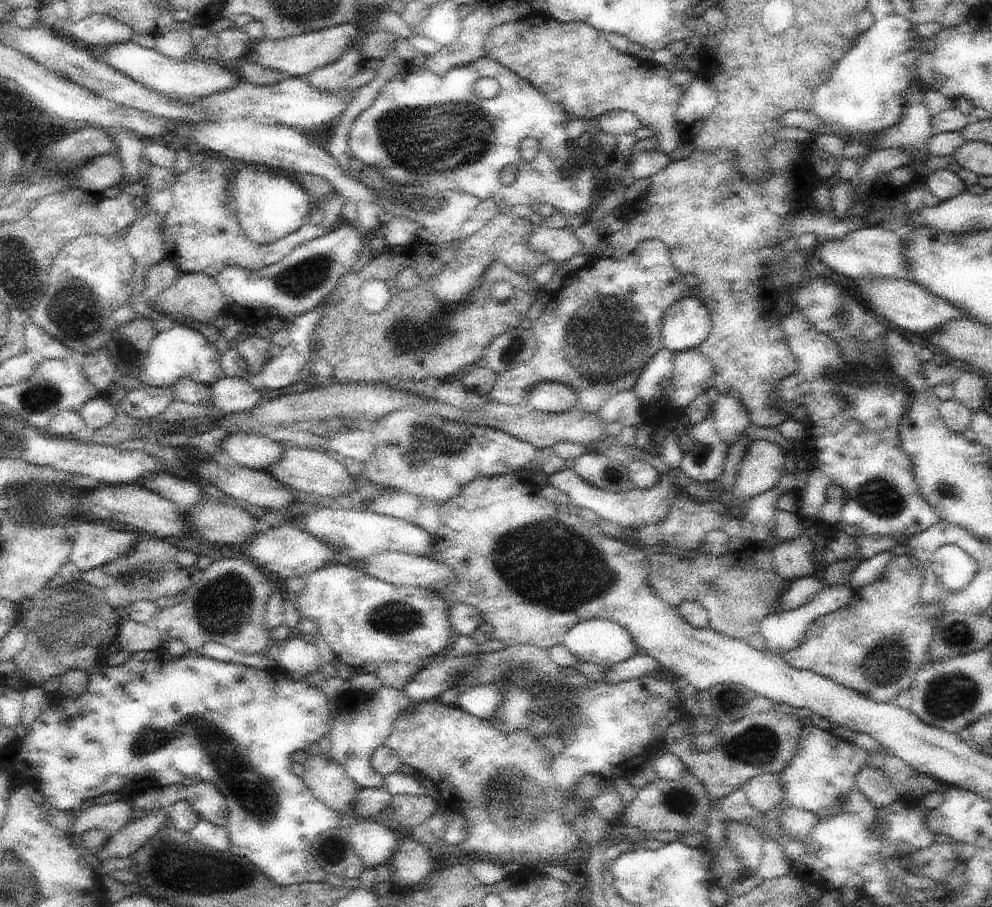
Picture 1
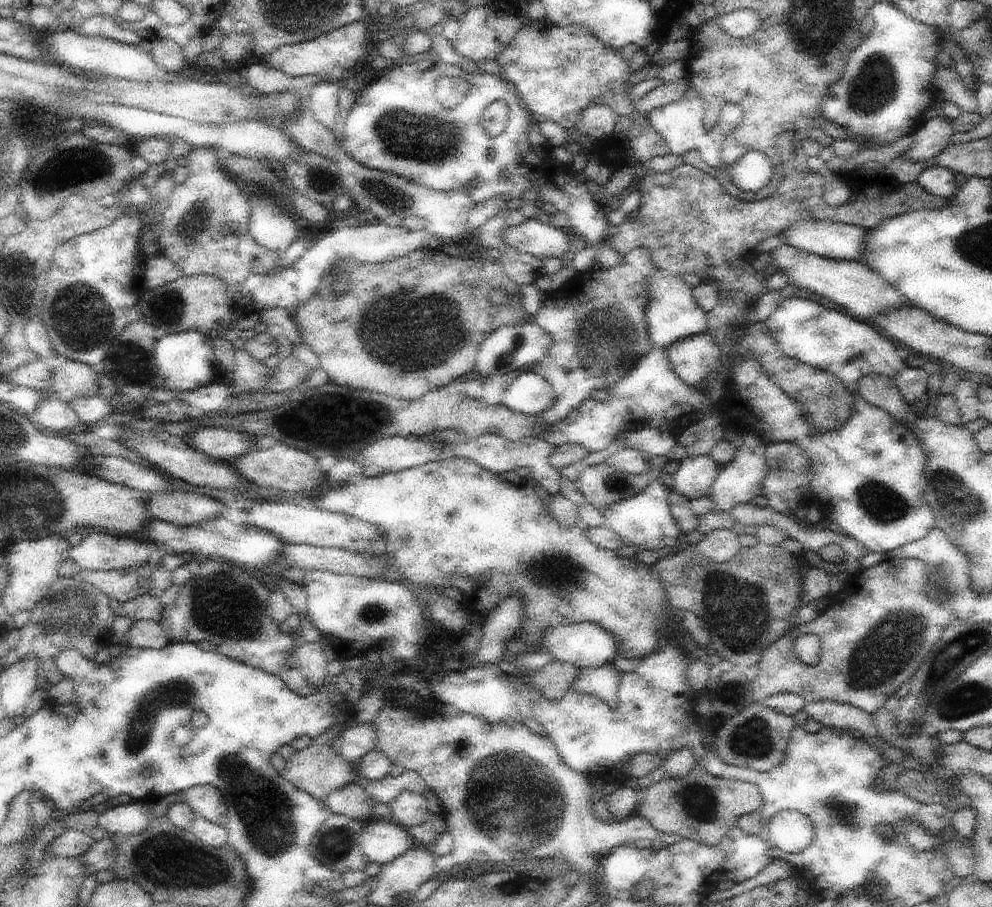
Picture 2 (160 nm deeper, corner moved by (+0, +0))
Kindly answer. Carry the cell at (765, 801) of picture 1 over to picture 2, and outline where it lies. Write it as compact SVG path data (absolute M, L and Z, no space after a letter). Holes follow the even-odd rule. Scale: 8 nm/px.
M693 767L686 778L674 780L668 777L659 783L652 783L646 790L646 798L639 803L638 810L659 833L676 833L684 839L715 847L730 829L738 826L742 816L762 812L763 804L762 793L756 784L717 777L702 767Z

